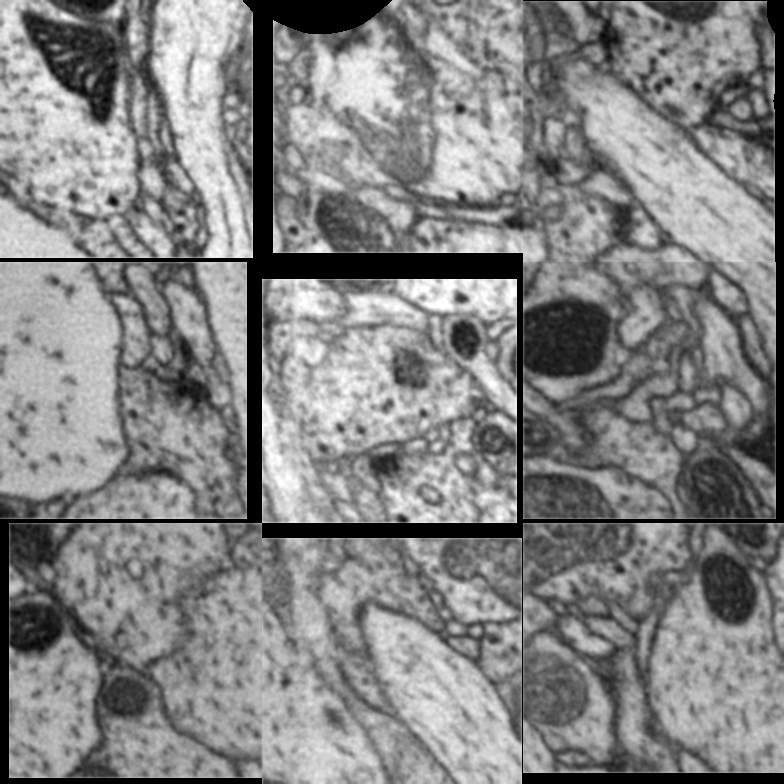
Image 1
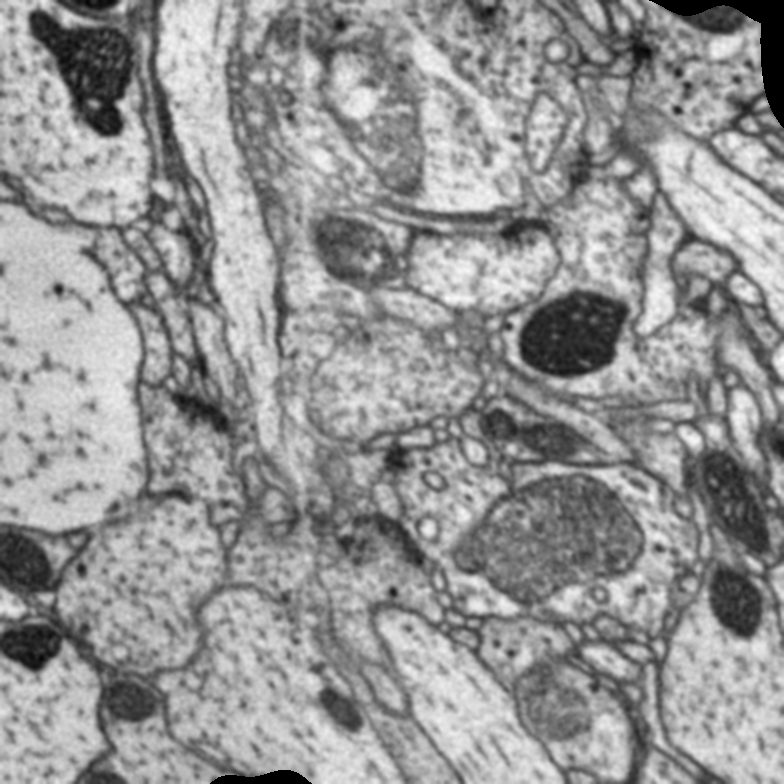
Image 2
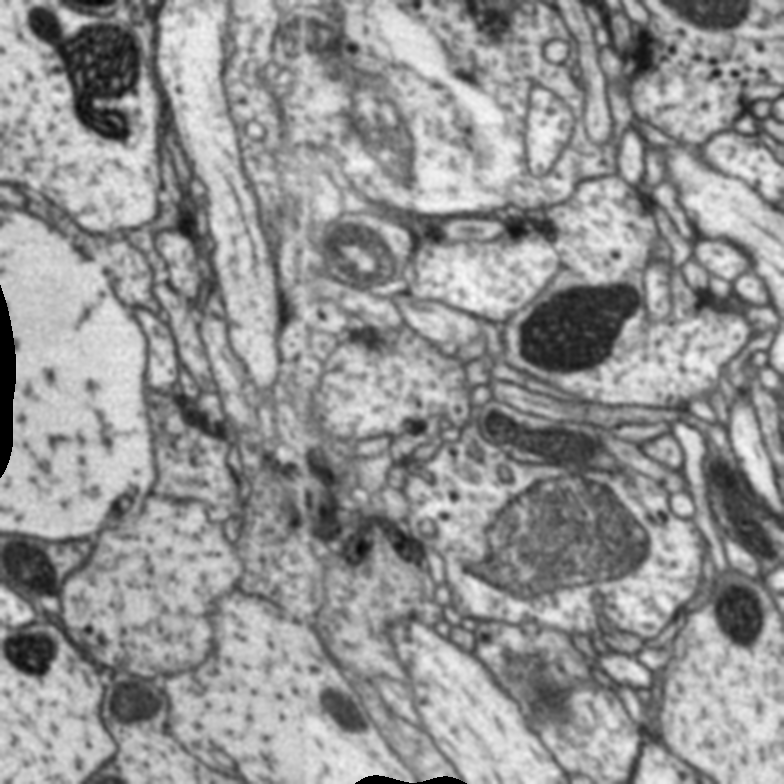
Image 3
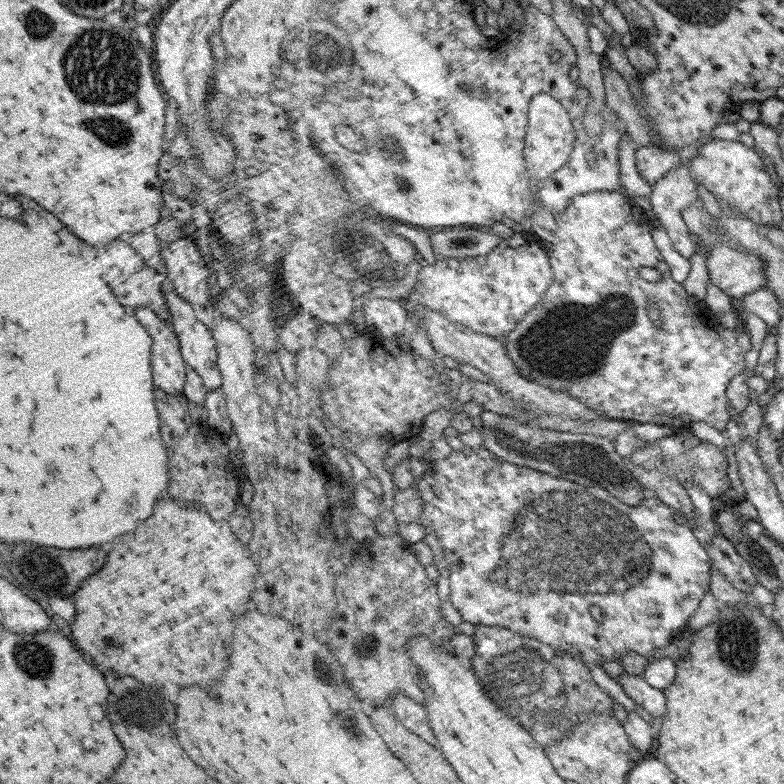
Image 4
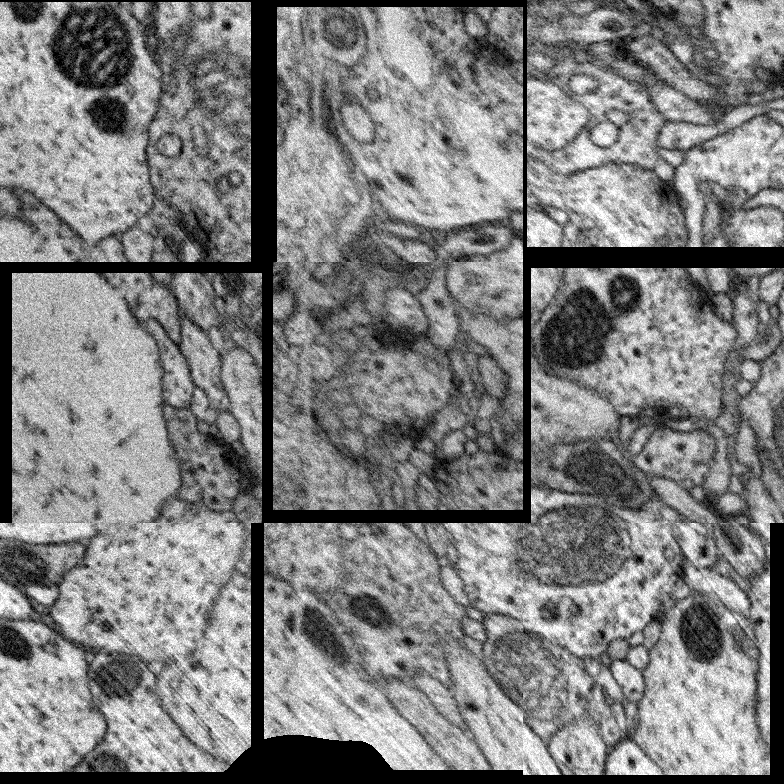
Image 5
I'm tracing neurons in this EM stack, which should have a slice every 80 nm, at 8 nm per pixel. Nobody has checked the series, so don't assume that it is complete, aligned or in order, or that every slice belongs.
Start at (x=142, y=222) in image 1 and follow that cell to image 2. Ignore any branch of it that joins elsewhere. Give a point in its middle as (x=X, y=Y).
(x=175, y=249)

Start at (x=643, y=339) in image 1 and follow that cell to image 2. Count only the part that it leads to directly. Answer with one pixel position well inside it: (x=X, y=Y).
(x=669, y=233)

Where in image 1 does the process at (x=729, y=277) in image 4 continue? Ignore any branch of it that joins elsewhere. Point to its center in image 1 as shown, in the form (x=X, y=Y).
(x=630, y=264)

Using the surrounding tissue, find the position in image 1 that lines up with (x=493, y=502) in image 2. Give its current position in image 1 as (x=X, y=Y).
(x=485, y=515)

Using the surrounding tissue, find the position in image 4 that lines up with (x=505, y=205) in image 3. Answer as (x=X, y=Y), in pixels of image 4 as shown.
(x=501, y=219)

